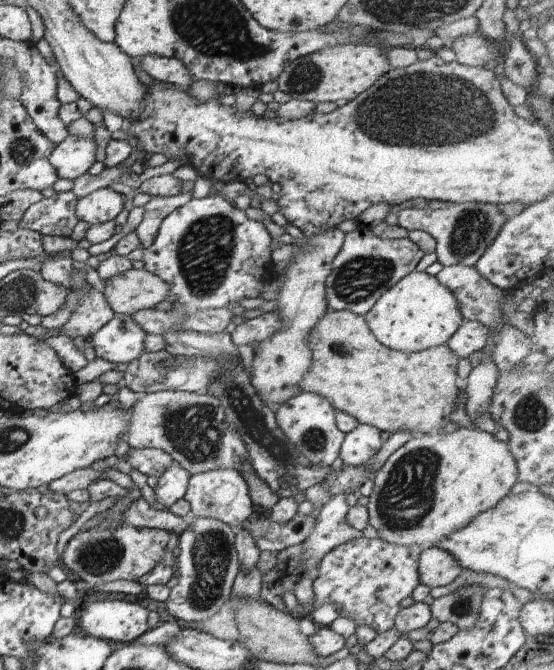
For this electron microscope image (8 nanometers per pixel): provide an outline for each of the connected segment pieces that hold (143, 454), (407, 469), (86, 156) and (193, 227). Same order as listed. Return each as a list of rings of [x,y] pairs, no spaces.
[[[131,447],[126,462],[147,477],[158,478],[172,466],[174,461],[170,454],[166,454],[164,450],[158,448],[134,449]]]
[[[477,427],[458,428],[454,432],[446,432],[439,430],[428,435],[415,435],[394,452],[387,462],[374,475],[374,491],[369,496],[368,502],[369,524],[372,525],[380,534],[380,538],[388,544],[396,544],[396,546],[412,546],[416,544],[423,549],[436,547],[438,542],[442,542],[446,536],[454,534],[460,528],[466,528],[468,524],[472,524],[472,520],[484,512],[488,512],[490,508],[494,508],[500,500],[503,500],[512,490],[512,487],[518,482],[518,470],[516,468],[516,460],[509,450],[507,443],[497,440],[492,434],[479,430]]]
[[[69,135],[56,145],[48,160],[60,179],[77,180],[88,174],[96,161],[96,142],[93,138]]]
[[[211,191],[205,197],[192,198],[164,218],[154,244],[144,250],[142,261],[145,270],[170,284],[167,300],[174,304],[171,312],[177,316],[194,316],[204,310],[225,309],[244,298],[257,298],[266,285],[264,279],[272,271],[271,244],[272,238],[262,222],[251,220],[245,211],[240,210],[234,201],[221,192]]]

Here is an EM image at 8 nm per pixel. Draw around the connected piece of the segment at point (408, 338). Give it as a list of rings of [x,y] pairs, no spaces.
[[[416,271],[404,276],[398,284],[382,294],[363,318],[378,342],[402,352],[419,352],[447,345],[465,321],[454,294],[440,284],[434,275]]]

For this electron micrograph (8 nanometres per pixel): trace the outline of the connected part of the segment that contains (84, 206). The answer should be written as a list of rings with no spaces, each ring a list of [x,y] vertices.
[[[100,188],[88,195],[78,195],[74,212],[80,221],[90,225],[115,220],[124,209],[124,196],[112,188]]]

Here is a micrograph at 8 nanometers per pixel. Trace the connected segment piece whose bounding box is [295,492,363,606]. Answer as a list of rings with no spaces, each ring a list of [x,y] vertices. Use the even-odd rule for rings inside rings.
[[[342,492],[342,494],[336,494],[332,500],[328,500],[324,506],[320,508],[320,514],[316,518],[316,524],[312,526],[312,534],[308,534],[308,538],[303,541],[302,546],[304,546],[304,554],[302,554],[302,568],[304,568],[304,574],[300,578],[300,582],[296,584],[295,595],[298,599],[298,603],[302,606],[304,604],[312,604],[312,596],[314,596],[313,590],[313,580],[315,571],[318,569],[322,558],[334,550],[336,546],[342,546],[350,540],[356,540],[356,538],[363,537],[363,532],[352,528],[346,524],[347,515],[349,514],[350,506],[346,502],[346,498],[350,492]]]

